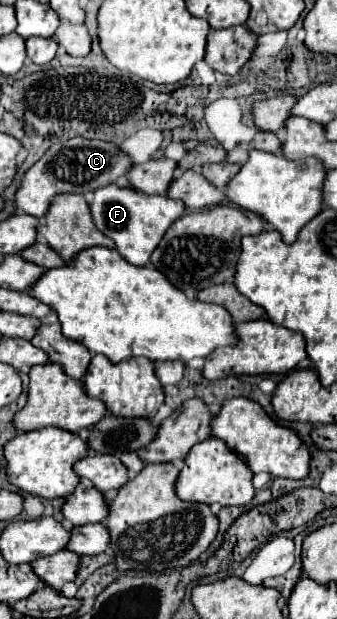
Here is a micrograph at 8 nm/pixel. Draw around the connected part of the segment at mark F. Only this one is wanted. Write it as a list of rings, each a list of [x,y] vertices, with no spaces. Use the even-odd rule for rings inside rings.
[[[105,185],[95,191],[91,213],[97,229],[115,241],[115,247],[125,261],[131,265],[147,265],[165,231],[185,213],[185,205],[167,195],[145,195],[141,191],[131,191],[131,187]]]

